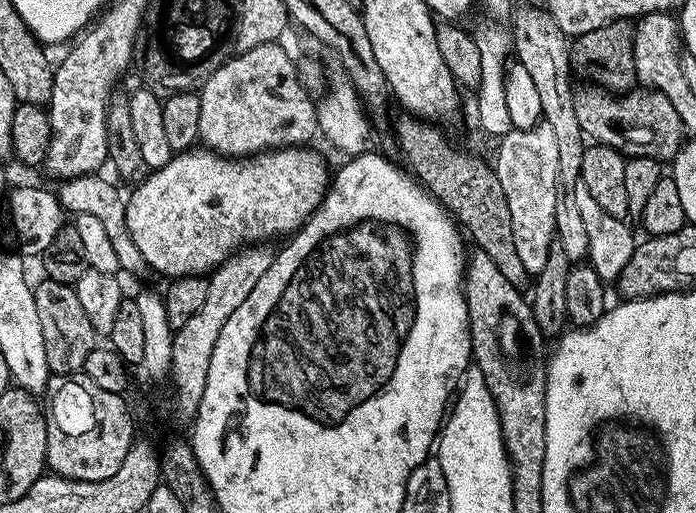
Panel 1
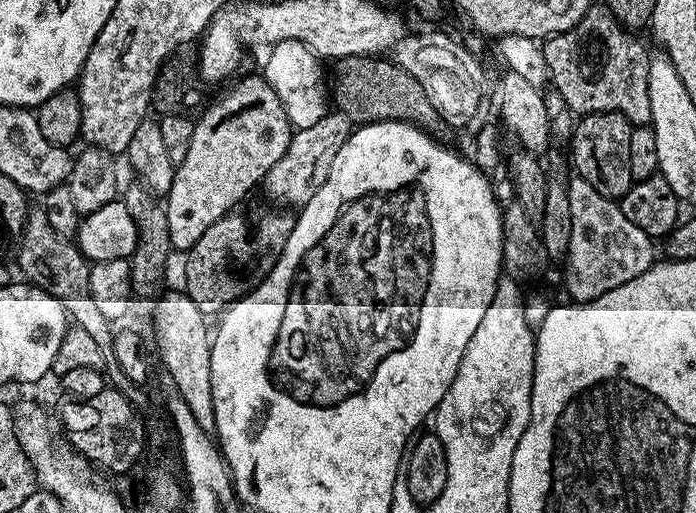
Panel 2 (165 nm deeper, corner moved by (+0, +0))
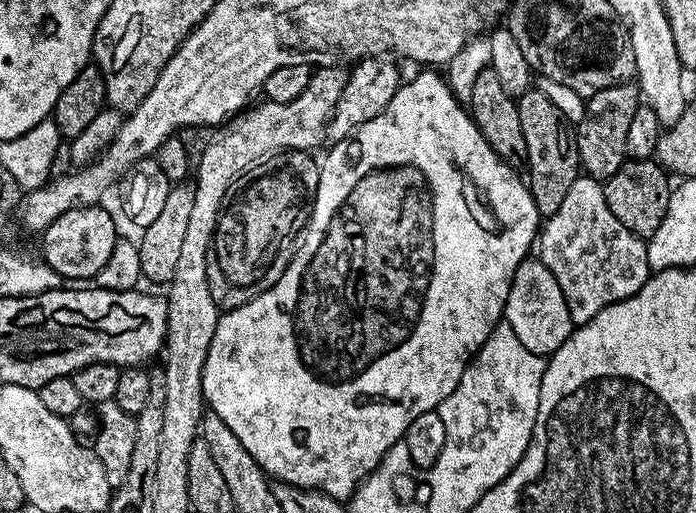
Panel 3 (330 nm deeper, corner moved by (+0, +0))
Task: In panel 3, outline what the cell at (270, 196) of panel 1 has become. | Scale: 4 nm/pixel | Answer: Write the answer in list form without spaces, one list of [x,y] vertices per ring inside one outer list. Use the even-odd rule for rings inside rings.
[[[104,206],[90,208],[75,208],[62,214],[48,228],[44,229],[43,263],[68,282],[88,282],[96,277],[98,270],[106,262],[113,241],[108,236],[117,235],[116,228],[112,225],[112,216],[104,209]]]

